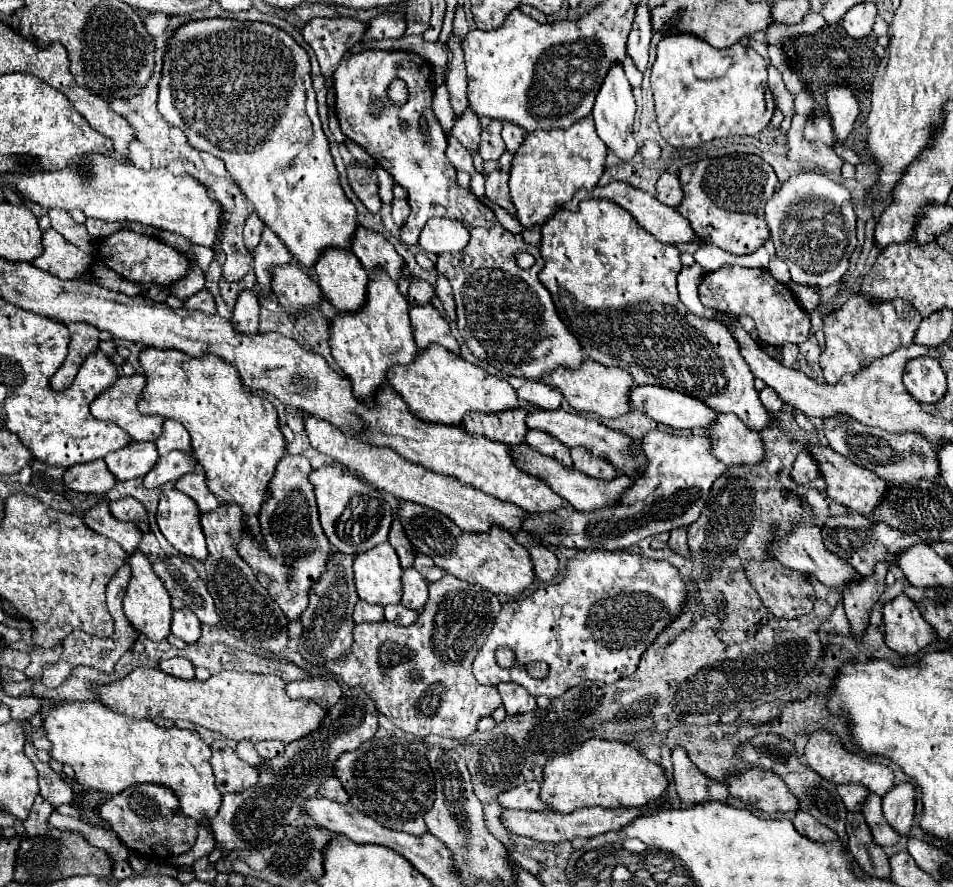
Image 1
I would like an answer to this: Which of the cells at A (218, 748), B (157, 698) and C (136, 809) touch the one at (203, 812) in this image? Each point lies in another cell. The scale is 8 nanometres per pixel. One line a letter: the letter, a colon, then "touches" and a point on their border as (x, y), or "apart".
A: touches (213, 772)
B: touches (121, 712)
C: touches (170, 790)

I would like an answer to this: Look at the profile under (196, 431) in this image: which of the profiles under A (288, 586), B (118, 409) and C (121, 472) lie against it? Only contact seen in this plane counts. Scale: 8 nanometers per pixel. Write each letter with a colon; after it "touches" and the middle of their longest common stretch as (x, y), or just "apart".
A: touches (261, 508)
B: touches (138, 399)
C: apart

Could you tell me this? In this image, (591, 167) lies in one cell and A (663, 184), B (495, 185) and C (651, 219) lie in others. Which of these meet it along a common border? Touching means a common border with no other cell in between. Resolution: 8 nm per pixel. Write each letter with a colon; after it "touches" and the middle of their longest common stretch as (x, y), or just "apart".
A: apart
B: touches (510, 195)
C: touches (577, 192)

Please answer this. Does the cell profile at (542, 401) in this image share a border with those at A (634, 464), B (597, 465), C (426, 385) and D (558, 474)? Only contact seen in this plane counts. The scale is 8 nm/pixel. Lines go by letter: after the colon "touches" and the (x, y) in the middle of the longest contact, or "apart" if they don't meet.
A: touches (549, 409)
B: apart
C: touches (523, 400)
D: apart

